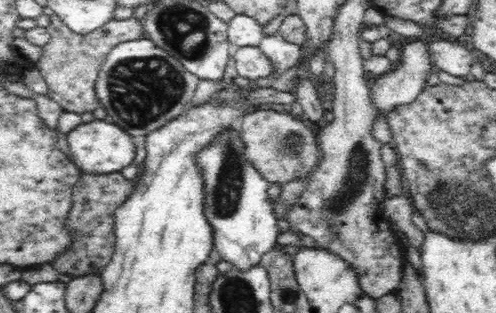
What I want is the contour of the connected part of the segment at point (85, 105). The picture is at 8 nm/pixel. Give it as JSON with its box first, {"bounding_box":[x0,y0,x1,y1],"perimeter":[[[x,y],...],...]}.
{"bounding_box":[34,16,144,115],"perimeter":[[[52,16],[50,24],[45,29],[50,38],[44,46],[41,46],[40,57],[34,66],[46,82],[48,87],[46,96],[60,105],[65,113],[78,115],[92,112],[100,107],[94,93],[94,84],[106,55],[117,44],[138,40],[144,36],[142,21],[133,16],[125,20],[112,19],[101,29],[94,30],[90,34],[76,34],[58,17]]]}

